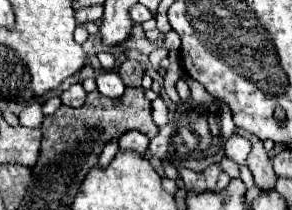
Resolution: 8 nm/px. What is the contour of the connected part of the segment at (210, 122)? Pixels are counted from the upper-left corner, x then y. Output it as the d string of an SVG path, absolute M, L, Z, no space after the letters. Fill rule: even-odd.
M183 75L183 79L187 79L187 85L191 89L191 101L181 103L177 107L175 119L171 119L165 127L161 127L157 137L151 139L149 153L153 157L157 157L161 163L167 159L175 167L185 167L187 153L195 153L195 171L199 173L225 157L223 147L225 147L225 141L235 133L235 125L231 119L231 109L225 103L215 101L213 95L209 95L203 89L203 85L197 83L195 79L191 79L187 75ZM201 105L207 105L207 109Z

